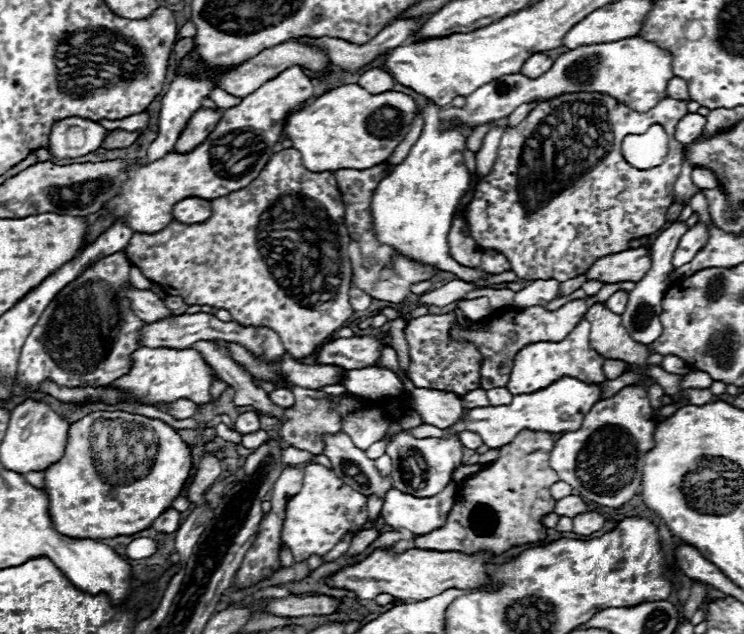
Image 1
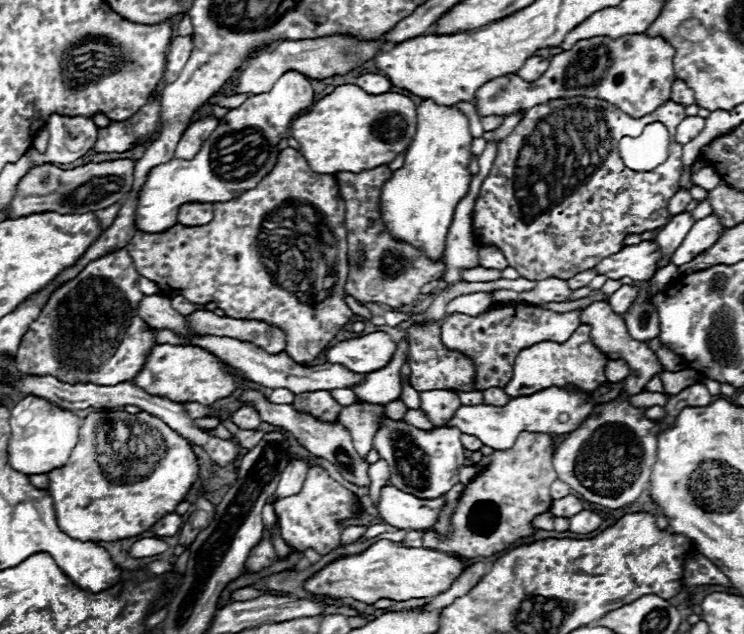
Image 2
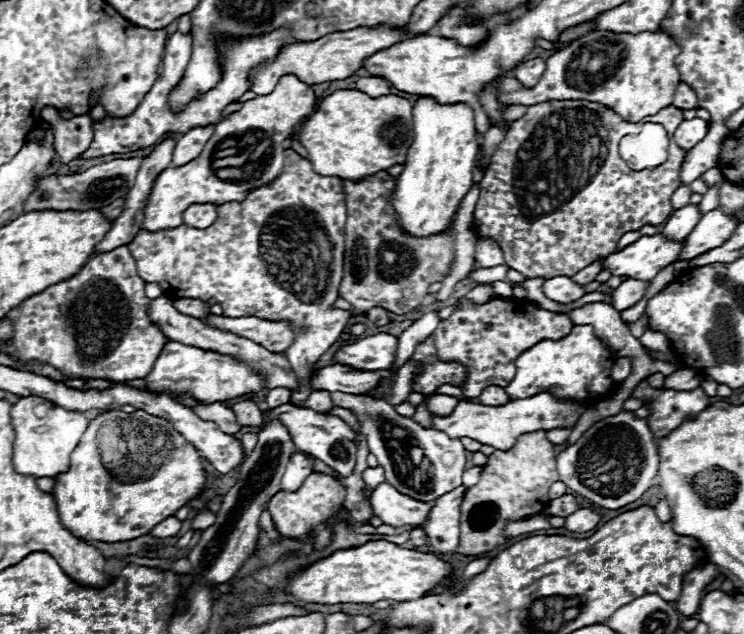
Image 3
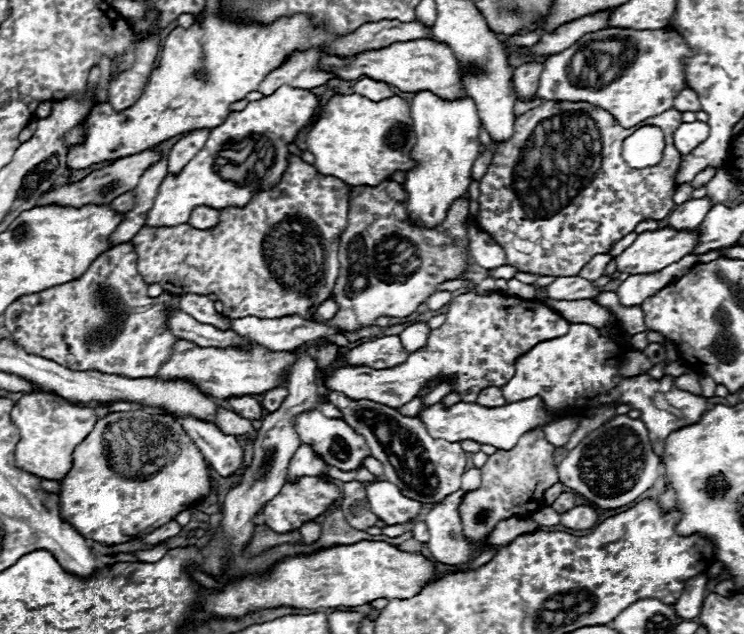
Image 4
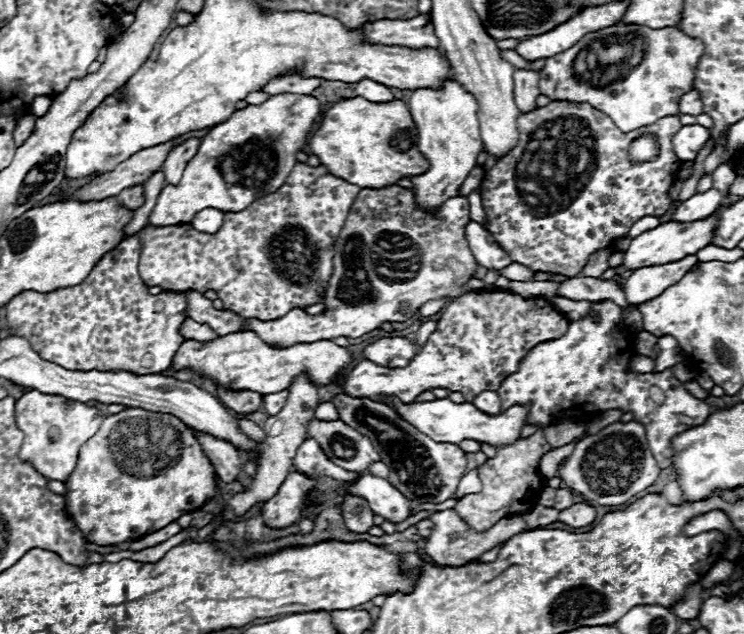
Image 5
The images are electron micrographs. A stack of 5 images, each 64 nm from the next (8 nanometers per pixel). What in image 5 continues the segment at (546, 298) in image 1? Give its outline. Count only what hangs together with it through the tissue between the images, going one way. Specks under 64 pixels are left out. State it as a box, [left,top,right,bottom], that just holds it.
[558,276,628,308]

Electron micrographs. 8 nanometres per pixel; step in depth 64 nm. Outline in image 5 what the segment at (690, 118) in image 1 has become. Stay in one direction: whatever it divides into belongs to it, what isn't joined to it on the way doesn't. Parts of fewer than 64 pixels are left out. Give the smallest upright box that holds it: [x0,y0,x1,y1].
[672,124,710,162]

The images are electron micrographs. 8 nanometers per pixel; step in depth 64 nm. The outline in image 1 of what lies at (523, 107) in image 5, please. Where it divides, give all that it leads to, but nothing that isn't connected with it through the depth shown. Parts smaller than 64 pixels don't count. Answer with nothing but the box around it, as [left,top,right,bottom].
[522,52,552,78]

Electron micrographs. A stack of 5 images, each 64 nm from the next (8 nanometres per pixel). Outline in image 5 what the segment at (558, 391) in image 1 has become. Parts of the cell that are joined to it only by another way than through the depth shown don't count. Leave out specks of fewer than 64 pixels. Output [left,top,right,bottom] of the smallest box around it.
[386,396,528,446]

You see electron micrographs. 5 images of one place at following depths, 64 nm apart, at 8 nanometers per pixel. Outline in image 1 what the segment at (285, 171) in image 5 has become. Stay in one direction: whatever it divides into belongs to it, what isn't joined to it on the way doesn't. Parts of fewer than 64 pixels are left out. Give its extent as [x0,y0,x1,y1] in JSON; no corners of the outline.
[106,66,314,234]

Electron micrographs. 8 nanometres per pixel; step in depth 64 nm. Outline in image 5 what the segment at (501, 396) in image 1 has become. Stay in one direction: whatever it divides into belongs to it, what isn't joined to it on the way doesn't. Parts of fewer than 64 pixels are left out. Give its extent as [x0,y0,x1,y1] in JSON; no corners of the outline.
[474,392,500,416]

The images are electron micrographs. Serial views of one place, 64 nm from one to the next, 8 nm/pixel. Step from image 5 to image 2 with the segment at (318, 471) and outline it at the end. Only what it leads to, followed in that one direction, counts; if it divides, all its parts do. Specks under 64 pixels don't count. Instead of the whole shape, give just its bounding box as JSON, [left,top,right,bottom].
[274,460,388,507]

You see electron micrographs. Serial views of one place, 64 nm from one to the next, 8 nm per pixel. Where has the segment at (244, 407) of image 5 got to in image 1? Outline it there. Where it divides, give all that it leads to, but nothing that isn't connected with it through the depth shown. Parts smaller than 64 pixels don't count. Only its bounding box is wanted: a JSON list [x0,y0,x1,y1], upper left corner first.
[234,412,260,434]

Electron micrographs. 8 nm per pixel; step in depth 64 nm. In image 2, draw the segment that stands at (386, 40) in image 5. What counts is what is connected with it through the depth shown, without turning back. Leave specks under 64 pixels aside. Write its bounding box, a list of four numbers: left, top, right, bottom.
[238,34,386,94]

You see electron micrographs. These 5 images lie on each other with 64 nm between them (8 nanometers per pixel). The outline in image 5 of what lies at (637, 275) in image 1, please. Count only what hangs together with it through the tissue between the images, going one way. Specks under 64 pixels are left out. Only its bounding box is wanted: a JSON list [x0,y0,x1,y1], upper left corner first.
[624,212,718,270]

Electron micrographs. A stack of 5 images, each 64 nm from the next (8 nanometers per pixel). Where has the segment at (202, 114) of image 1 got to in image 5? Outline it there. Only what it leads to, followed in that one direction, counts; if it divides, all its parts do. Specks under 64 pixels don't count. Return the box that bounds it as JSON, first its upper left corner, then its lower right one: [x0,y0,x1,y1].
[162,138,200,184]

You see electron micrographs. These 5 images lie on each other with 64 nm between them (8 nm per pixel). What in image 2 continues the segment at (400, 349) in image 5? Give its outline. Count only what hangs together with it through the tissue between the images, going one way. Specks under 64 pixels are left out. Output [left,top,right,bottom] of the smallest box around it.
[326,332,396,372]

